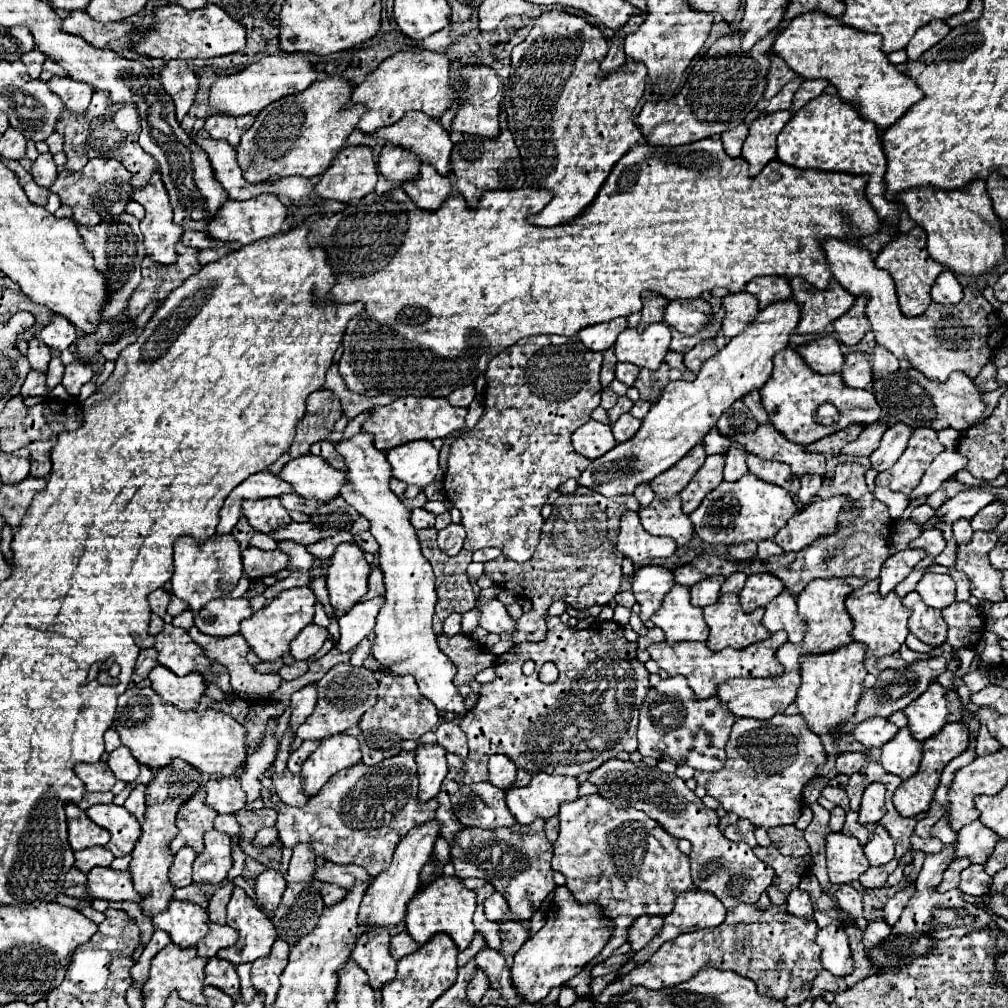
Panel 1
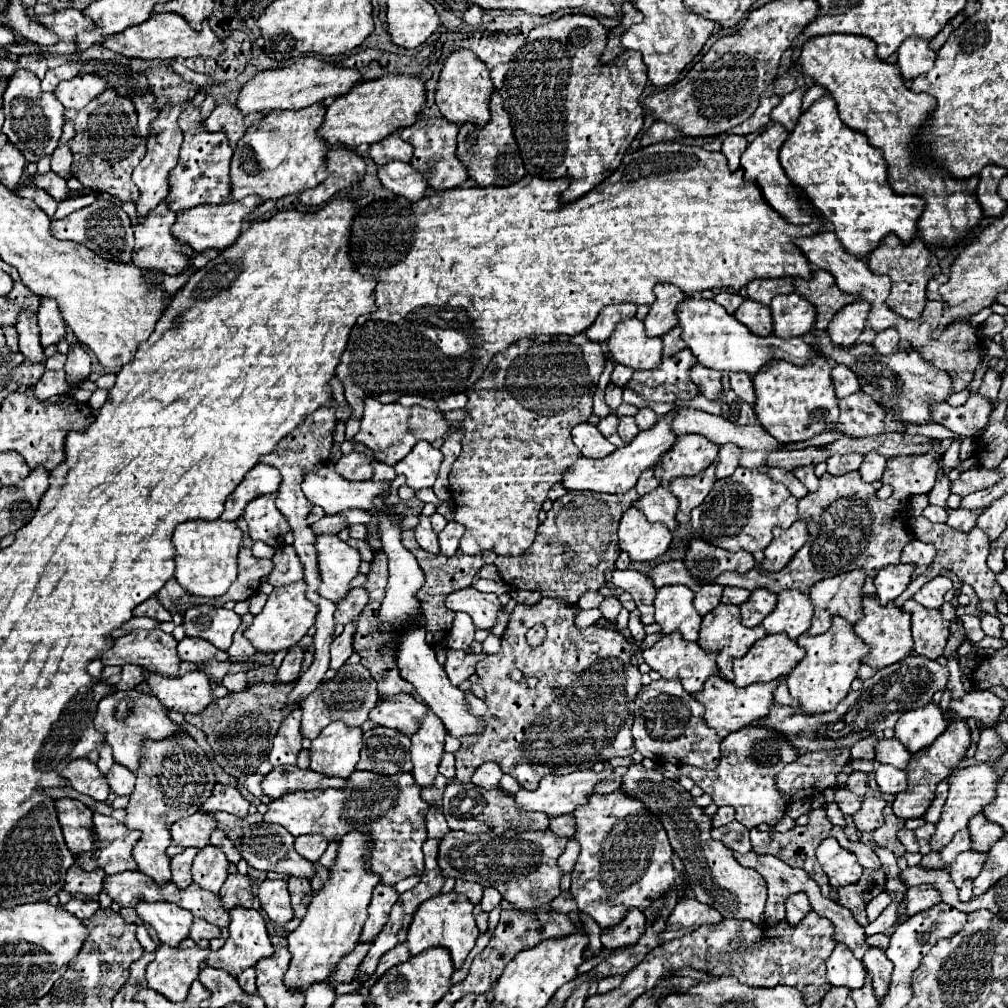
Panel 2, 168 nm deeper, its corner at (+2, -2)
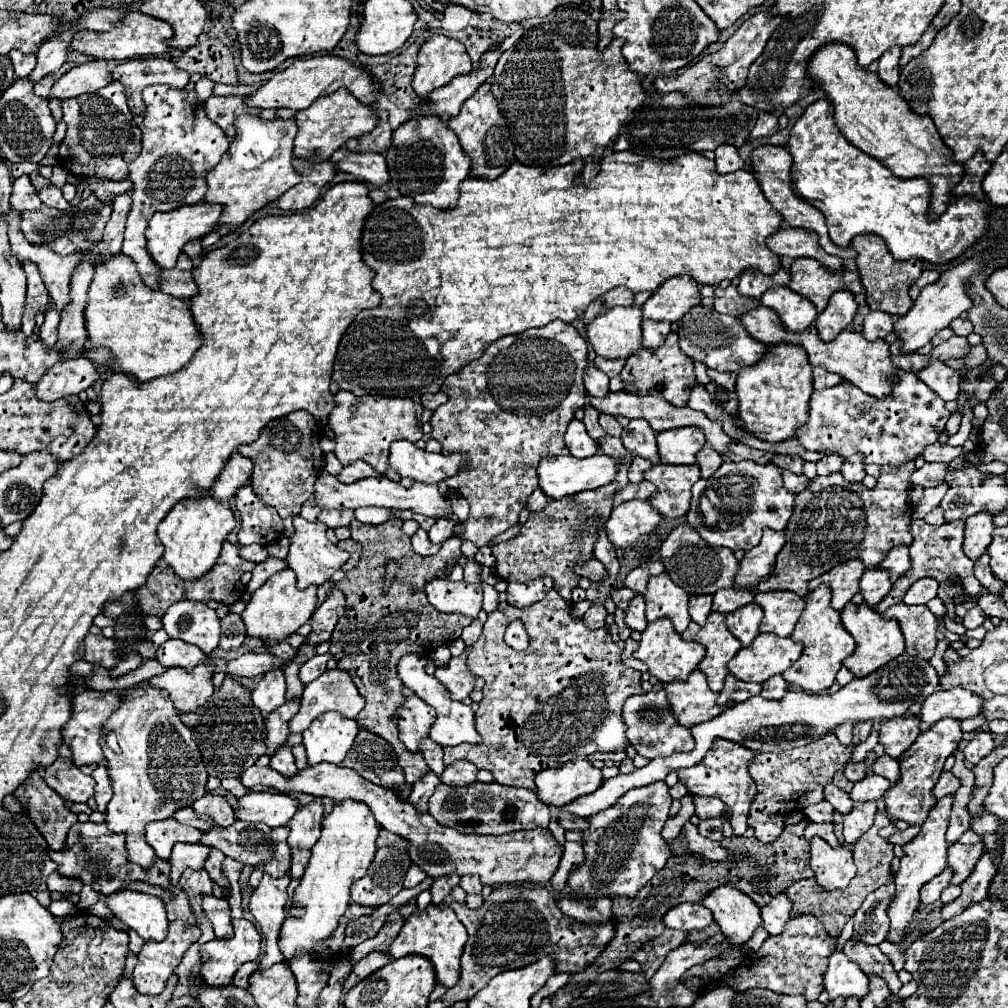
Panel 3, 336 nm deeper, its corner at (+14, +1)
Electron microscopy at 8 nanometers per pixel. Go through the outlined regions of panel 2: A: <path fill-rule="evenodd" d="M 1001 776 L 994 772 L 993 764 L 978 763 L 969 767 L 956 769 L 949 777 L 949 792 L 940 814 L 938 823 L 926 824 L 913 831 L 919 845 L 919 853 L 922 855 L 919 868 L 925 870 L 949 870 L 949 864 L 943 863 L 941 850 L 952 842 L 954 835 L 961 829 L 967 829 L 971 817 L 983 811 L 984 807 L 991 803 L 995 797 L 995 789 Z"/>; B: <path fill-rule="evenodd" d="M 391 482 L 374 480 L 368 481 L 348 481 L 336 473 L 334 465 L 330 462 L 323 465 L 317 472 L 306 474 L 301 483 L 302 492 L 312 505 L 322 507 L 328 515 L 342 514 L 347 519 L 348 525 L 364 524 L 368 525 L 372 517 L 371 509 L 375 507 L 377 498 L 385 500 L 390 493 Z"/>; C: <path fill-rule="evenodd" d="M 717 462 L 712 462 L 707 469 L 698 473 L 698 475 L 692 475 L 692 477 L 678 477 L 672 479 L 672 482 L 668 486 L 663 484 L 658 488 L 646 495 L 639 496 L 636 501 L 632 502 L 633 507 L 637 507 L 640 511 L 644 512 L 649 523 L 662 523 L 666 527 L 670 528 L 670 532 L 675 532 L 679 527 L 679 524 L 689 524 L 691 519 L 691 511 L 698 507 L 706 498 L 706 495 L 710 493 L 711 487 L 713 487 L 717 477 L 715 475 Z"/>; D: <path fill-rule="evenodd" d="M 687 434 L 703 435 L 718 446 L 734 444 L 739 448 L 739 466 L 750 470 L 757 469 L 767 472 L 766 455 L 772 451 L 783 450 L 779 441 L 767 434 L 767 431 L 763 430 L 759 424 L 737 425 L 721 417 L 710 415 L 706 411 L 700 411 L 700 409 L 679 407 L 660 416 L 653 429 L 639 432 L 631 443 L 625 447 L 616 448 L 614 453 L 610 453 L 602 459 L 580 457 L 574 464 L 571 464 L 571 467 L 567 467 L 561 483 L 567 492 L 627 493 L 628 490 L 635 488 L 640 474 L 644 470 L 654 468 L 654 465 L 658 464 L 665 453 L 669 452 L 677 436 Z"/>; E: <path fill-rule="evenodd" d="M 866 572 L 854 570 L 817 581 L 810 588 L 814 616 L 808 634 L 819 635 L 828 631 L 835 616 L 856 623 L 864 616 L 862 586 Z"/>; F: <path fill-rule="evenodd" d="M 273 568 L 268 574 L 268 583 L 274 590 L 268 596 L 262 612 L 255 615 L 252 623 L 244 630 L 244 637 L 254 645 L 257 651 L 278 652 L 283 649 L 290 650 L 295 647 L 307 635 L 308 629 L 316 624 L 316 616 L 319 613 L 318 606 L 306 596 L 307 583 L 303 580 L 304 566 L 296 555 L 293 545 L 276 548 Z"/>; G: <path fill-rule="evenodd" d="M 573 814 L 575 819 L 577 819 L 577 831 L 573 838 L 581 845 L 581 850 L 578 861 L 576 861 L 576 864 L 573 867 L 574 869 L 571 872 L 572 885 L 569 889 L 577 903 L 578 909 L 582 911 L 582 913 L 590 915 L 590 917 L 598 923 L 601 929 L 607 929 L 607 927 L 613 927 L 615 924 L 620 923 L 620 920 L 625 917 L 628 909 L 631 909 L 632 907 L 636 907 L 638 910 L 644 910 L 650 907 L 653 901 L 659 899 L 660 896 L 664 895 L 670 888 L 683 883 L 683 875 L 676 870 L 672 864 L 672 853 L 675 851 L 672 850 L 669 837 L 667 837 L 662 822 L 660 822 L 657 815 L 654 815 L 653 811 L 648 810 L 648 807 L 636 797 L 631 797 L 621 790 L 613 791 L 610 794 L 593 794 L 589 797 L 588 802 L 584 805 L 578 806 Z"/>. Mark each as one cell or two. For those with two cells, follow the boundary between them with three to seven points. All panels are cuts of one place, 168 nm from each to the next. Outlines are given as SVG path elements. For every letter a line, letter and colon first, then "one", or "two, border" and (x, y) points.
A: two, border (935, 824), (934, 831), (928, 842), (929, 850), (922, 856)
B: two, border (368, 511), (362, 508), (349, 508), (341, 513)
C: two, border (667, 486), (677, 498), (678, 506), (674, 517), (679, 523)
D: two, border (672, 411), (670, 415), (670, 429), (677, 435)
E: one
F: two, border (302, 580), (289, 582), (275, 588)
G: one

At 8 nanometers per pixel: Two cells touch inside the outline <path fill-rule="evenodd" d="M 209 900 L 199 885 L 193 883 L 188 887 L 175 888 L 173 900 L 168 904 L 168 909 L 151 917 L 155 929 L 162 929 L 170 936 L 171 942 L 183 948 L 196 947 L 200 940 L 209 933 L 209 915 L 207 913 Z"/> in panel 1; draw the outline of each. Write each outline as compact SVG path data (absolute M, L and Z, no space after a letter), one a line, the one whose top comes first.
M193 883L188 885L188 887L175 888L173 899L179 901L192 901L198 905L201 905L202 908L207 909L209 900L205 893L199 888L199 885Z
M173 899L168 904L168 909L164 910L163 913L157 913L150 920L152 920L155 929L162 929L162 931L168 933L171 942L183 948L196 947L200 940L204 940L204 937L207 937L209 933L209 915L207 909L202 908L201 905L192 901Z

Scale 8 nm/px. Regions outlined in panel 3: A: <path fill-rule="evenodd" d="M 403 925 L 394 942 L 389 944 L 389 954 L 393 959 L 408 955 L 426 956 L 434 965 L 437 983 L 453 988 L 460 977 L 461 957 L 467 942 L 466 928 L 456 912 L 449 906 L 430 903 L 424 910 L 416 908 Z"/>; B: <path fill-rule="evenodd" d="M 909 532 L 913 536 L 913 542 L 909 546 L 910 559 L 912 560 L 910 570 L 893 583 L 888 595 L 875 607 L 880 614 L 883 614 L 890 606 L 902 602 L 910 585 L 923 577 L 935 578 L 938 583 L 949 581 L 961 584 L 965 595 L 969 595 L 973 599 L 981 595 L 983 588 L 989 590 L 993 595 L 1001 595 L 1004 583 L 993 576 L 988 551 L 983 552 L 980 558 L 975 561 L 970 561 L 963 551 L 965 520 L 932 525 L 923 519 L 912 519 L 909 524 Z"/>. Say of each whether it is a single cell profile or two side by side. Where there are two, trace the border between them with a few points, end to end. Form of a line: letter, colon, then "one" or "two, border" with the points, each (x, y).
A: one
B: two, border (975, 561), (972, 569), (973, 575), (983, 587)

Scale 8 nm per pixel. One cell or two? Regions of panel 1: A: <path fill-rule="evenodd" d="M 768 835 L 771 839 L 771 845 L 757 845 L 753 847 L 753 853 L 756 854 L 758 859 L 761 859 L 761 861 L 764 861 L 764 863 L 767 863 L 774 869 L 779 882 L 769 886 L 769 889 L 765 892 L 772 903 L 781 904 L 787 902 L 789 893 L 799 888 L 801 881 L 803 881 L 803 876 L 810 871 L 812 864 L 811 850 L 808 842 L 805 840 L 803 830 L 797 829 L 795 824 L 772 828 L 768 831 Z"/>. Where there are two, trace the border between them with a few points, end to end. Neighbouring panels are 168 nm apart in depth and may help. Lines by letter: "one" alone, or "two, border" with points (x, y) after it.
A: two, border (771, 843), (783, 854), (797, 857), (810, 856)

